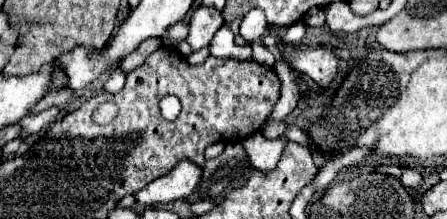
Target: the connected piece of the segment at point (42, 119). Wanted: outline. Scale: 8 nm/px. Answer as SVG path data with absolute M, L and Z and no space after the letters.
M52 106L52 108L44 110L44 112L36 114L36 116L23 117L20 120L22 134L20 134L19 138L25 139L30 136L30 134L36 134L40 132L40 130L44 130L50 122L54 122L54 120L56 120L56 116L58 116L58 114L60 114L60 108L58 108L58 106Z

